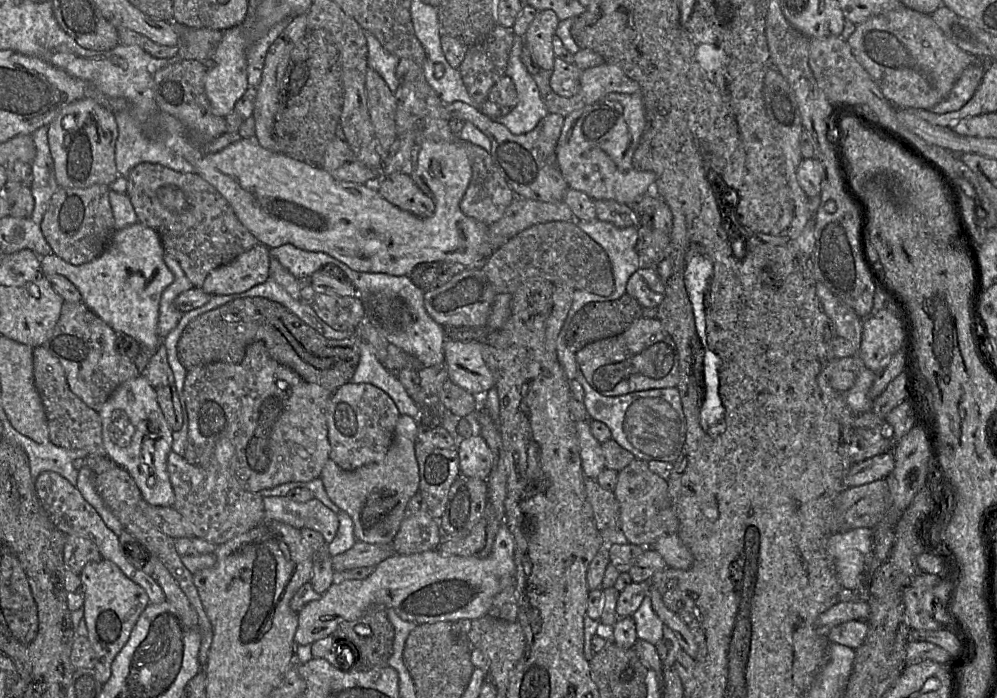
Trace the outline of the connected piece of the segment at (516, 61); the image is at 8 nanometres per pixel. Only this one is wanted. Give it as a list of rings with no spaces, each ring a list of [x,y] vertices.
[[[515,35],[505,73],[515,84],[518,103],[506,116],[497,119],[515,135],[532,131],[549,114],[533,75],[521,60],[524,44],[524,36]]]

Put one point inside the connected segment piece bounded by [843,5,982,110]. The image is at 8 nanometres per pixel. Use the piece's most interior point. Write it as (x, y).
(907, 55)

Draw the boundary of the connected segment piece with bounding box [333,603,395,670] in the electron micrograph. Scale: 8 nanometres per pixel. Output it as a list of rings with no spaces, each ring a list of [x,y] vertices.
[[[373,603],[356,620],[340,623],[333,636],[341,644],[351,641],[356,645],[357,653],[362,648],[362,657],[360,661],[357,659],[355,669],[388,666],[395,631],[383,604]]]

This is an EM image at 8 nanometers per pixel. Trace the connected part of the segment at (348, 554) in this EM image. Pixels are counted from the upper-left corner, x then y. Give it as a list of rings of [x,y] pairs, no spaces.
[[[356,541],[350,549],[332,557],[332,566],[335,573],[365,566],[374,568],[393,554],[392,543],[386,545]]]

